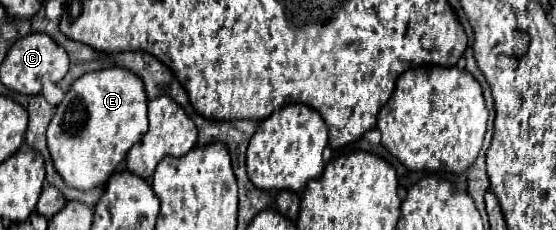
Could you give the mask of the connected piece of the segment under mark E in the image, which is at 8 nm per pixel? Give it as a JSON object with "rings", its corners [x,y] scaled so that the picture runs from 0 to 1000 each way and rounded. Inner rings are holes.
{"rings":[[[180,300],[133,352],[86,543],[86,657],[97,726],[133,822],[187,804],[230,648],[266,561],[266,422],[252,335],[227,300]]]}

